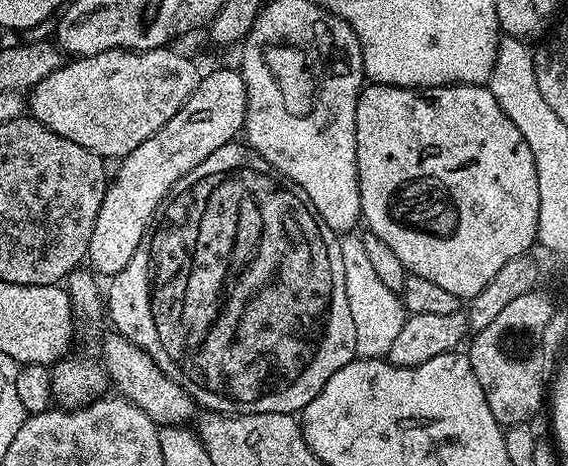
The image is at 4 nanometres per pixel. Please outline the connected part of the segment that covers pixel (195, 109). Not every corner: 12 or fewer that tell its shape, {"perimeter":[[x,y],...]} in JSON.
{"perimeter":[[238,68],[118,162],[89,239],[90,268],[133,259],[177,179],[244,132]]}

